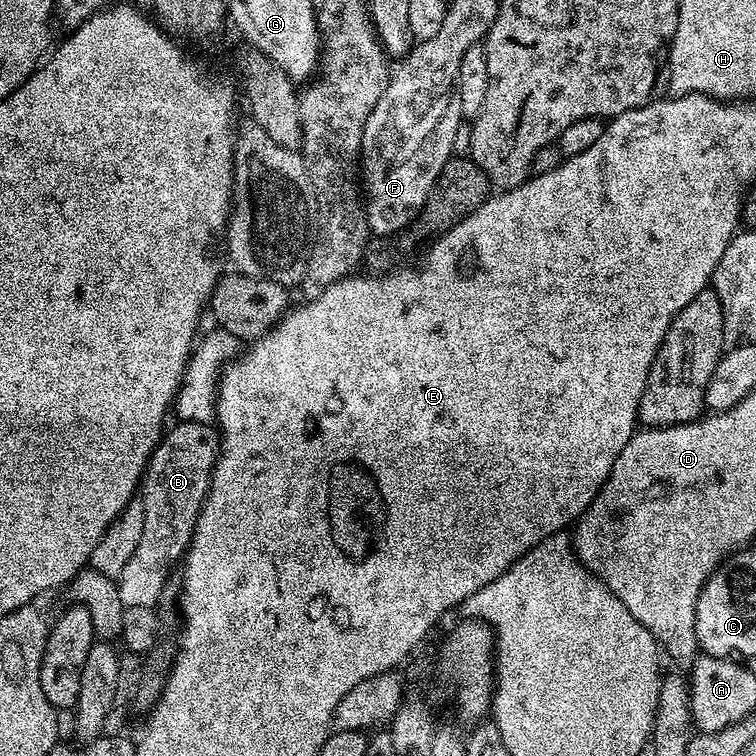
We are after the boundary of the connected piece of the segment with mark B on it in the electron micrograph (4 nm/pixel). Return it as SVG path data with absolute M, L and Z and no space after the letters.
M179 421L174 424L161 435L140 481L138 498L144 507L142 538L117 583L125 608L155 608L162 586L166 586L169 576L173 575L175 568L172 567L175 564L177 567L188 551L196 519L212 481L212 467L220 450L217 429L211 423Z

